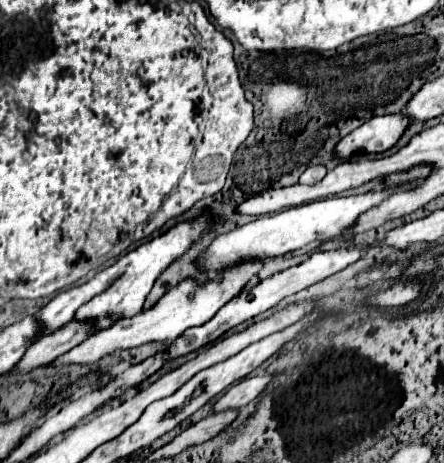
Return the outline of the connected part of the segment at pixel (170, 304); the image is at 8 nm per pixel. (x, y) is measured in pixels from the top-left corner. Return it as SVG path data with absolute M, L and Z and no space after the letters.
M261 261L243 263L241 267L235 267L233 271L223 273L223 279L221 281L209 281L207 285L197 285L193 281L183 281L181 285L177 285L175 289L171 289L151 309L141 311L133 319L121 319L121 323L115 323L113 327L109 327L105 331L93 333L89 339L85 339L83 343L79 343L77 347L73 347L71 351L67 351L65 355L57 357L51 365L53 367L93 365L93 363L101 361L103 357L113 355L115 351L133 349L133 347L139 347L139 345L145 345L145 343L151 343L151 341L171 341L171 339L177 339L189 327L203 325L205 321L209 321L227 301L231 301L235 295L239 295L241 289L245 287L245 283L261 269L261 265L263 265Z

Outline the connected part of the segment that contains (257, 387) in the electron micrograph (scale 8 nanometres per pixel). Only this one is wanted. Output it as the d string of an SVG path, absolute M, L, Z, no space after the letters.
M255 375L255 377L239 381L237 385L229 387L229 391L213 405L213 413L221 413L221 411L227 411L227 409L241 409L241 407L245 407L247 403L251 403L265 389L265 385L271 379L273 379L271 375L267 375L267 377L265 375Z

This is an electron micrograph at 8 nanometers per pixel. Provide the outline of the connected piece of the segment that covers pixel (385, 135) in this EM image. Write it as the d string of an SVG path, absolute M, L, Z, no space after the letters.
M403 113L397 115L385 115L385 117L373 117L355 131L351 131L347 137L343 137L333 155L341 159L351 159L355 153L383 153L391 149L397 139L403 135L407 125L411 123L409 117Z

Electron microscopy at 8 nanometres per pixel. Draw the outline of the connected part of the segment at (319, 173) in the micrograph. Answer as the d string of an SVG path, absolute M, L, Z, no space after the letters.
M309 165L301 175L299 183L304 185L314 185L321 181L326 174L327 169L323 165Z

